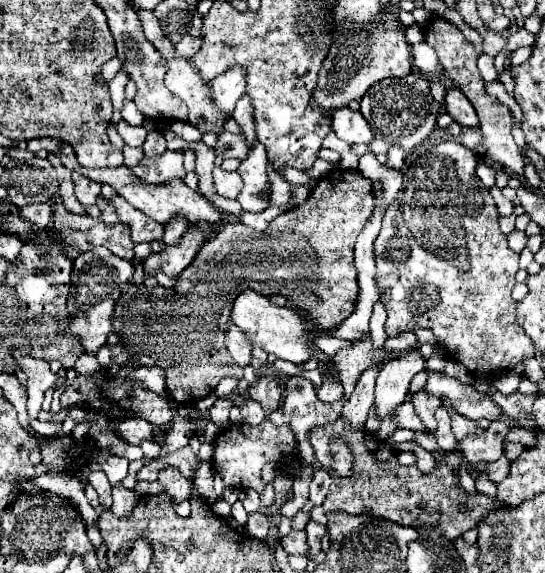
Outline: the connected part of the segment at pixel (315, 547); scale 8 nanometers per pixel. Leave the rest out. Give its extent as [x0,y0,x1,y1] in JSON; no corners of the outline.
[306,520,326,556]

